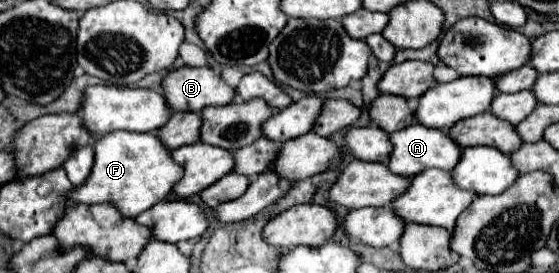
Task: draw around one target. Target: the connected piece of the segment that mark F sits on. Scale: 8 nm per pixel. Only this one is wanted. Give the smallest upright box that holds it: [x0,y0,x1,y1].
[69,133,183,217]

